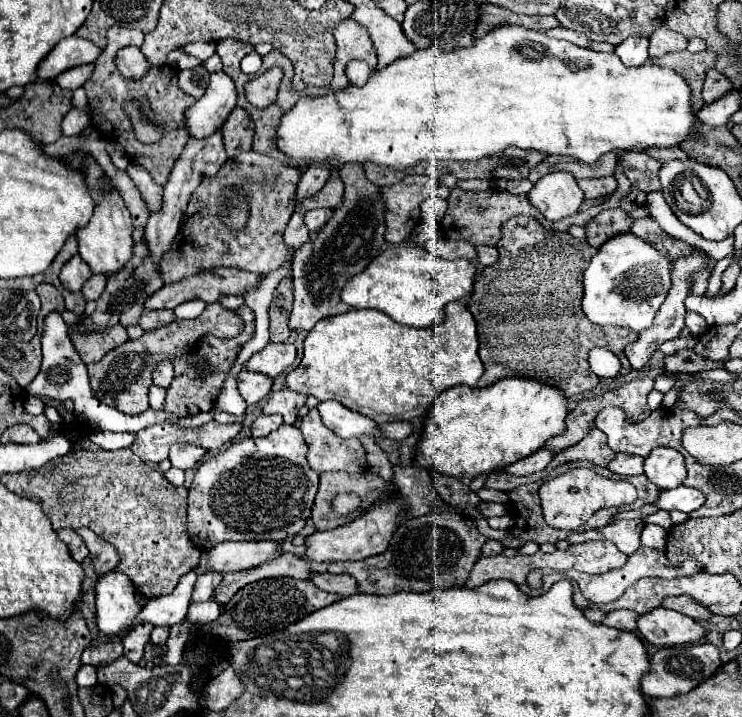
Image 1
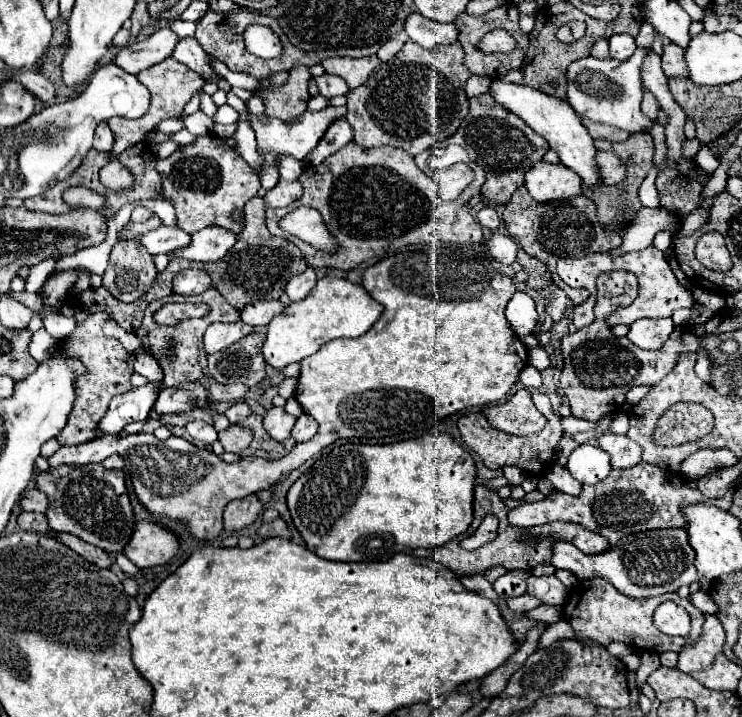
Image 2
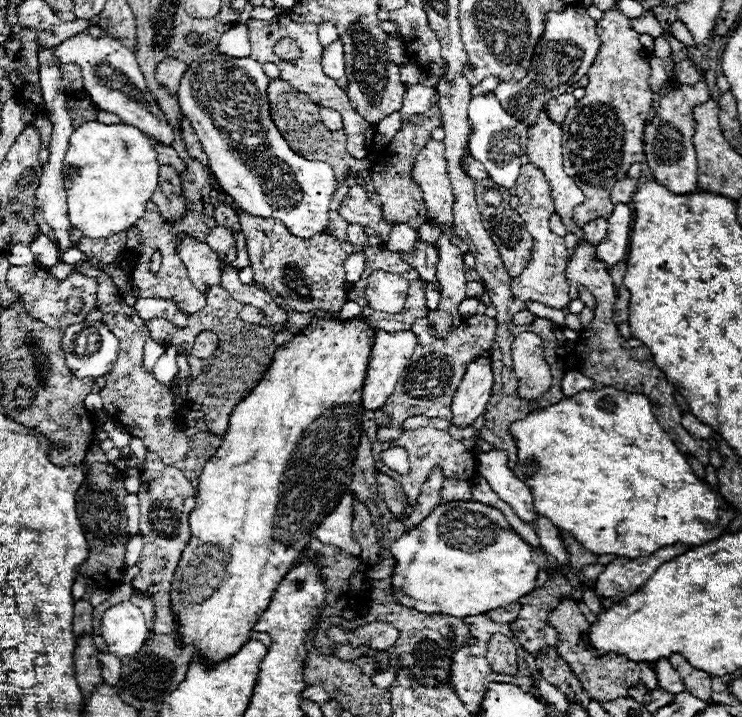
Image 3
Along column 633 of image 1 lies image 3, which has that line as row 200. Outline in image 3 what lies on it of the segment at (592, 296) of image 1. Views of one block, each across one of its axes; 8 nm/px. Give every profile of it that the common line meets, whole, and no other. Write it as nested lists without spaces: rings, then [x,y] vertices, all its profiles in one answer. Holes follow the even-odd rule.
[[[206,54],[194,60],[180,80],[180,88],[176,92],[178,106],[182,116],[188,118],[194,128],[202,152],[208,156],[210,170],[214,172],[218,184],[224,192],[234,198],[234,204],[244,212],[260,218],[278,218],[284,222],[288,232],[298,238],[312,238],[322,234],[328,226],[328,210],[330,198],[338,186],[332,168],[326,162],[306,160],[290,150],[288,142],[282,138],[278,128],[270,118],[268,106],[268,76],[252,58],[232,58],[226,54]]]

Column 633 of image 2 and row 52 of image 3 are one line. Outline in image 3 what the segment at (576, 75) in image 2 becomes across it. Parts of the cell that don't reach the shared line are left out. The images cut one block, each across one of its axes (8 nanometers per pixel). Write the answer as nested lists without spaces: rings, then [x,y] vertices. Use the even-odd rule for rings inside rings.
[[[86,28],[84,32],[70,36],[60,46],[56,46],[54,56],[56,56],[58,64],[72,62],[72,64],[80,66],[82,78],[84,78],[84,90],[88,92],[90,100],[94,100],[94,104],[100,110],[112,112],[112,114],[120,116],[124,124],[136,126],[144,134],[152,136],[156,142],[164,142],[164,144],[172,146],[174,132],[172,132],[164,112],[160,110],[158,102],[150,94],[150,90],[144,82],[144,76],[140,72],[140,66],[134,58],[134,52],[130,48],[126,48],[118,38],[110,38],[106,32],[102,32],[100,38],[92,38]]]

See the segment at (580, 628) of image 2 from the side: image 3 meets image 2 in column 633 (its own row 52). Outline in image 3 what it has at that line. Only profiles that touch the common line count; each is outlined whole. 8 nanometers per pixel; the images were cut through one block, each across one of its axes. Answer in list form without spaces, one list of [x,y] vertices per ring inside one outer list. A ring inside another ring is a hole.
[[[618,8],[606,10],[604,18],[596,22],[596,32],[600,38],[600,50],[590,66],[588,76],[588,86],[586,86],[586,96],[576,102],[576,106],[566,114],[566,120],[562,122],[562,162],[566,174],[574,178],[578,188],[582,188],[586,200],[574,208],[572,220],[582,228],[584,224],[604,218],[608,220],[612,216],[612,202],[610,202],[610,190],[612,186],[626,178],[628,170],[632,164],[642,164],[644,162],[644,150],[642,150],[642,134],[646,120],[652,114],[652,102],[654,102],[654,92],[650,90],[648,78],[650,78],[650,64],[646,58],[646,48],[638,40],[638,32],[630,26],[630,18],[622,16]]]

